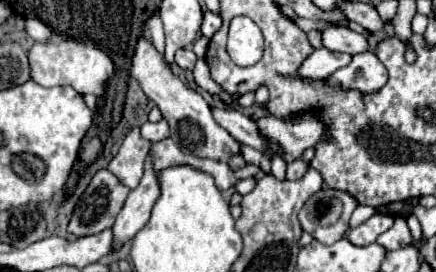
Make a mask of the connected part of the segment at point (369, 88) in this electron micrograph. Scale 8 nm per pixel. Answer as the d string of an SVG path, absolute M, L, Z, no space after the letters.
M370 51L352 55L352 61L332 73L326 83L332 87L342 87L342 89L356 89L364 95L374 93L382 89L388 81L388 71L386 67L378 61L378 57Z

